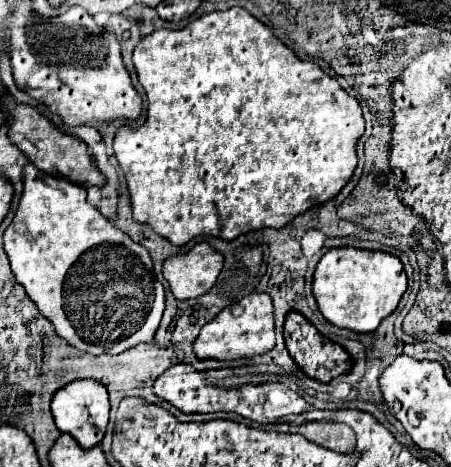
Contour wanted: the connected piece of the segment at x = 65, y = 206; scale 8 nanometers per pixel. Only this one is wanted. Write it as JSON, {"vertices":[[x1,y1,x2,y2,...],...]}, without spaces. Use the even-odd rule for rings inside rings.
{"vertices":[[27,163,23,167,23,193,19,209,11,225,5,229,3,245,15,279,25,287,41,315,55,325,57,335,69,345,91,355,117,355,137,343,149,341,159,327,165,309,165,289,155,279,149,251,133,243,91,203,87,203,85,187,47,175,33,163],[85,251,89,251,89,257,81,257]]}

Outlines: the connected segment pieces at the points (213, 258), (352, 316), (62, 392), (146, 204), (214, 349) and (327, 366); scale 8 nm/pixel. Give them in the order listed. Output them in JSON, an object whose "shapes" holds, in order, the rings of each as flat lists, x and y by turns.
{"shapes":[[[203,241,185,255,165,259,163,277,177,301,189,301,205,295,215,285,221,267,221,253,217,253]],[[337,247,327,251,315,267,313,295,327,321,355,333,373,333,389,317,407,289,407,275,399,257,385,251]],[[71,381,53,395,51,413,61,433,69,433,83,449,91,449,97,443,101,443,109,423,107,389,97,381]],[[233,7,227,11,213,11,197,17,183,29,161,29,143,37,133,51,133,65,139,75,139,81,147,93,147,119,141,127,119,127,113,139,113,151,119,161,119,167,125,173,133,219,137,223,149,225,157,235,169,239,173,245,183,247,197,235,211,235,225,241,231,241,243,233,273,227,285,227,293,217,305,213,313,205,321,205,333,199,343,185,351,179,357,167,355,143,365,131,365,121,361,115,361,105,355,97,347,95,337,79,325,75,317,63,299,61,291,49,287,49,273,31,247,13,243,7]],[[249,293,241,299,241,303,233,303,225,307,213,321,209,321,199,337,193,343,193,351,199,359,239,359,253,357,269,351,275,345,273,331,273,303,265,293]],[[291,311,287,317,285,317,285,345,293,357,293,361,299,365,299,369,309,375,311,379,317,379,321,383,329,383,331,379,335,379,337,375,349,371,351,367,351,357,347,355,347,351,329,341,325,335,321,335,299,311]]]}

